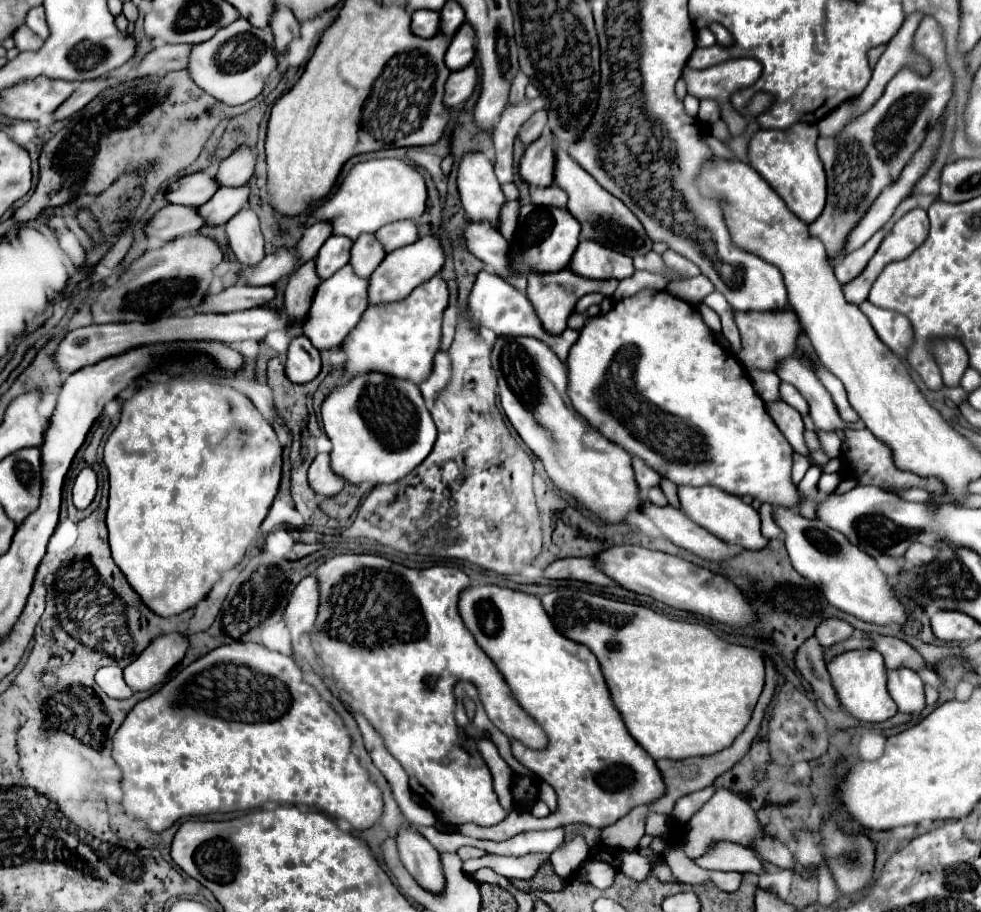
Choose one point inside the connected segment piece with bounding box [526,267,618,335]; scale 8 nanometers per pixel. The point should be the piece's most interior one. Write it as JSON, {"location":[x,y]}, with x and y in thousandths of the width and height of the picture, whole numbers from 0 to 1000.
{"location":[564,323]}

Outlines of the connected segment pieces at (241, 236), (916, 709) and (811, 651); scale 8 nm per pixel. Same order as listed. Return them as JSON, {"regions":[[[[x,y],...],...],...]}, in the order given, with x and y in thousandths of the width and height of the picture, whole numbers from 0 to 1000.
{"regions":[[[[247,229],[230,245],[234,273],[249,293],[259,293],[269,284],[269,260],[257,229]]],[[[928,734],[905,736],[905,758],[915,773],[915,780],[934,784],[944,775],[942,749],[936,738]]],[[[828,698],[824,701],[811,718],[811,731],[813,736],[820,740],[820,745],[828,751],[828,755],[832,760],[836,760],[836,766],[840,769],[842,775],[846,777],[856,777],[856,769],[854,762],[850,760],[850,751],[848,745],[842,736],[842,727],[840,727],[840,712],[836,709],[836,705]]]]}

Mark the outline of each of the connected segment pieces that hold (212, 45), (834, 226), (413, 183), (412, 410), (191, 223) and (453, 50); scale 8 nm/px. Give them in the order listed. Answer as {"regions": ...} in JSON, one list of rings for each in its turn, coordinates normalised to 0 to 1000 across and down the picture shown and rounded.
{"regions":[[[[241,21],[232,30],[224,32],[216,43],[198,52],[192,76],[200,93],[210,102],[230,115],[247,115],[267,102],[273,82],[281,76],[279,38],[275,32],[263,32],[251,21]]],[[[942,19],[942,23],[938,25],[936,54],[942,56],[942,60],[950,67],[950,71],[954,71],[954,76],[950,78],[950,84],[934,84],[934,80],[930,80],[930,78],[913,80],[913,84],[909,84],[905,89],[899,106],[883,124],[864,133],[864,137],[850,150],[834,150],[834,170],[840,179],[842,194],[844,194],[844,220],[842,220],[838,236],[830,245],[826,245],[826,253],[830,255],[830,260],[834,260],[840,266],[844,282],[856,280],[860,260],[869,253],[869,247],[873,247],[873,242],[877,242],[877,238],[881,236],[881,231],[885,231],[885,225],[889,225],[889,220],[895,216],[895,212],[903,203],[907,203],[911,198],[911,194],[917,192],[917,188],[930,174],[930,168],[934,168],[934,163],[942,155],[946,141],[954,135],[954,130],[964,120],[964,113],[970,106],[970,80],[968,80],[968,73],[964,67],[960,32],[952,19]]],[[[377,174],[359,183],[345,209],[332,223],[320,229],[320,240],[338,242],[343,258],[353,258],[363,264],[367,255],[383,255],[383,251],[402,242],[424,242],[434,229],[434,218],[436,209],[432,194],[422,181],[410,174]]],[[[387,409],[363,413],[340,427],[328,444],[328,464],[340,488],[336,512],[357,532],[408,527],[438,499],[446,477],[428,427]]],[[[171,225],[155,238],[155,242],[149,249],[149,255],[153,260],[163,260],[167,264],[173,264],[192,255],[200,255],[208,247],[210,240],[204,236],[202,227]]],[[[473,25],[465,34],[465,38],[463,38],[463,43],[455,56],[455,71],[459,78],[471,76],[473,71],[477,71],[483,65],[483,58],[485,58],[483,45],[485,45],[483,30],[479,25]]]]}

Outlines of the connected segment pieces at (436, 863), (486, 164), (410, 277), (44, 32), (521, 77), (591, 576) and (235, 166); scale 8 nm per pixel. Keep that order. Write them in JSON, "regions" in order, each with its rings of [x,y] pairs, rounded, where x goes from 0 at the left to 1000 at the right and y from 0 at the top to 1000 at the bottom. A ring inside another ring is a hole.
{"regions":[[[[408,909],[406,916],[406,933],[412,951],[416,957],[426,966],[430,975],[434,975],[440,981],[453,979],[453,955],[449,946],[449,935],[440,931],[424,909]]],[[[475,168],[469,183],[467,183],[467,209],[469,209],[469,218],[471,225],[477,234],[477,238],[483,245],[491,245],[497,242],[504,251],[508,251],[510,247],[510,229],[516,223],[516,216],[510,207],[510,201],[504,192],[504,183],[502,177],[493,170],[493,168]]],[[[434,258],[430,262],[426,262],[420,269],[412,269],[400,277],[393,280],[393,284],[389,286],[387,293],[383,293],[383,297],[377,302],[377,334],[385,334],[387,330],[408,330],[412,328],[416,321],[420,321],[420,317],[424,317],[424,313],[434,310],[436,306],[440,306],[442,302],[449,299],[451,291],[455,286],[451,266],[444,258]]],[[[37,8],[29,14],[27,19],[27,27],[37,36],[41,38],[43,43],[47,43],[51,38],[51,32],[49,32],[49,25],[47,25],[47,19],[45,19],[45,10],[43,8]]],[[[528,76],[526,84],[522,89],[522,95],[520,95],[520,113],[522,115],[528,115],[530,111],[534,111],[534,98],[536,98],[538,91],[540,91],[540,87]]],[[[575,611],[575,613],[563,615],[555,624],[555,633],[559,633],[559,635],[587,635],[587,637],[606,639],[606,641],[628,641],[622,637],[622,633],[616,633],[616,628],[612,628],[601,617],[601,613],[593,613],[593,611]]],[[[245,159],[234,172],[226,174],[220,194],[224,194],[224,203],[249,203],[259,190],[261,168],[253,159]]]]}

